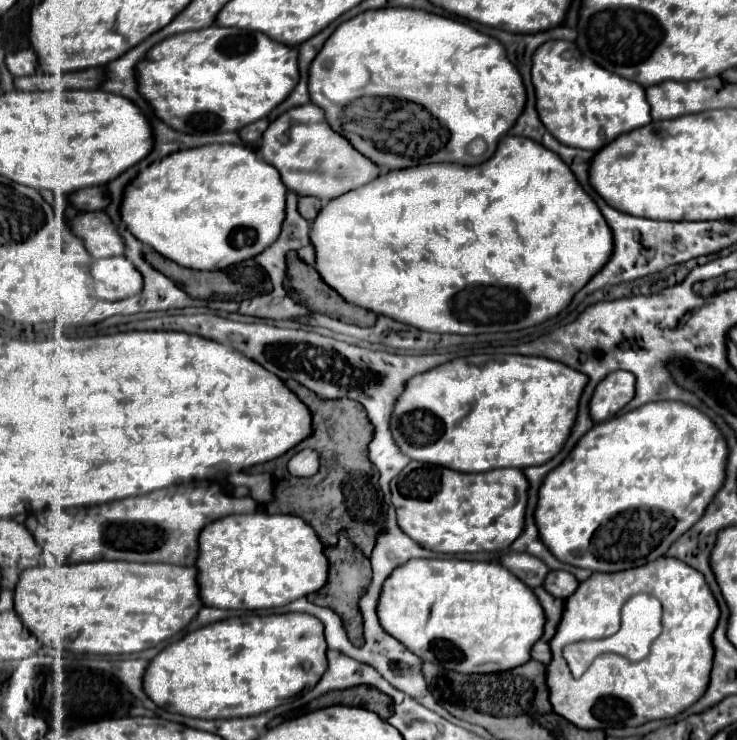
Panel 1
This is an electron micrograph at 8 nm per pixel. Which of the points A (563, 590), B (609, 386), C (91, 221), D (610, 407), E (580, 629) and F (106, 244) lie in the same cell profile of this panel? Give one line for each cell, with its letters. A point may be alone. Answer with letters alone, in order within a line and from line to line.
A
B D
C F
E

